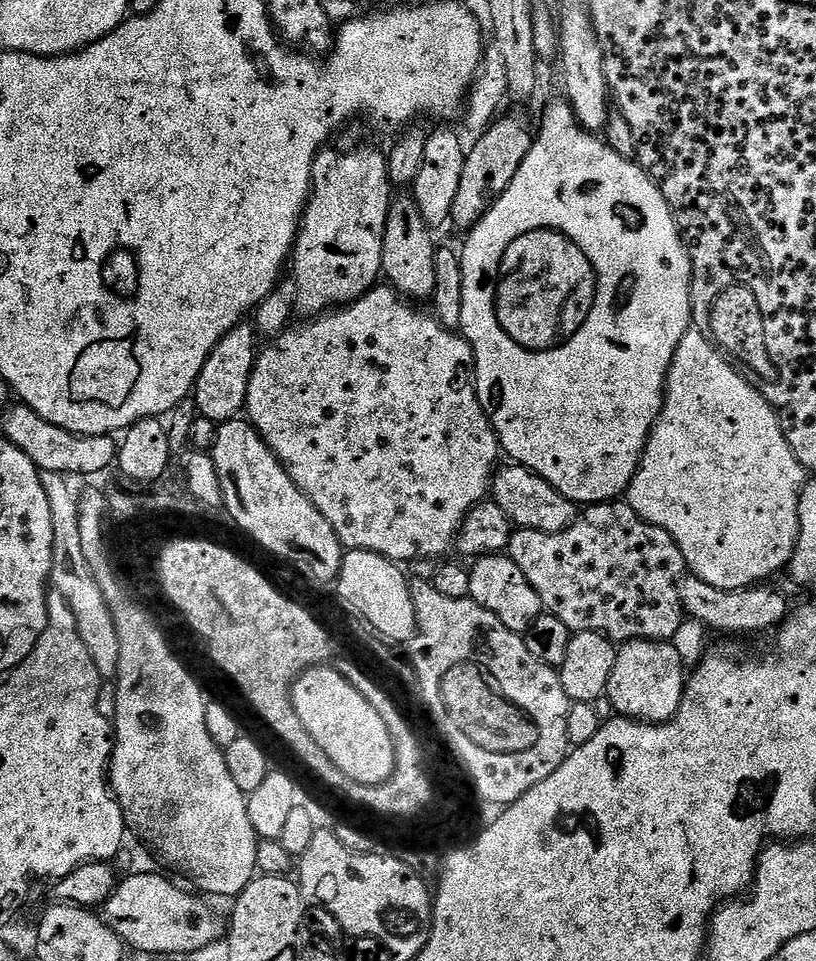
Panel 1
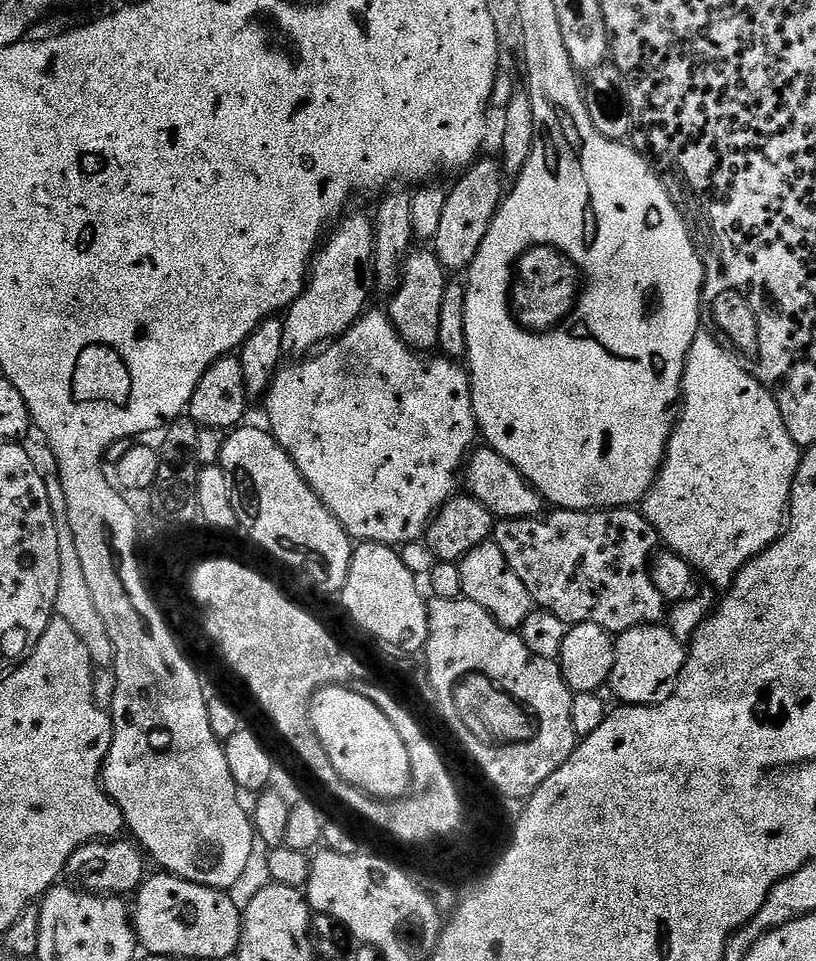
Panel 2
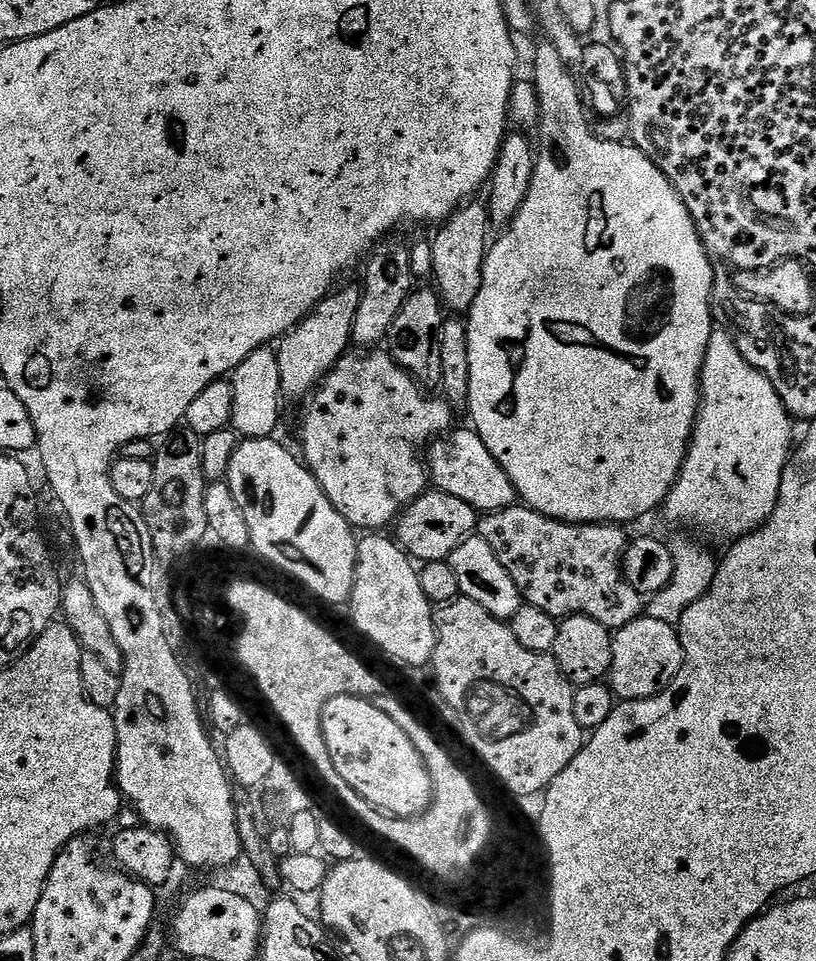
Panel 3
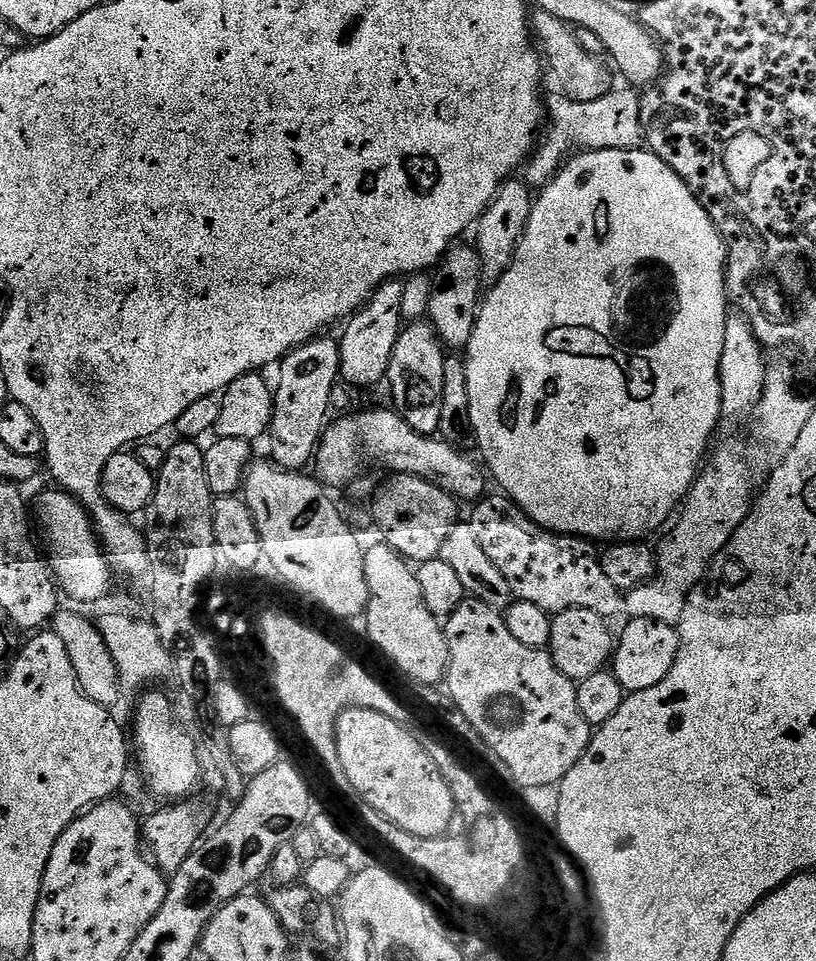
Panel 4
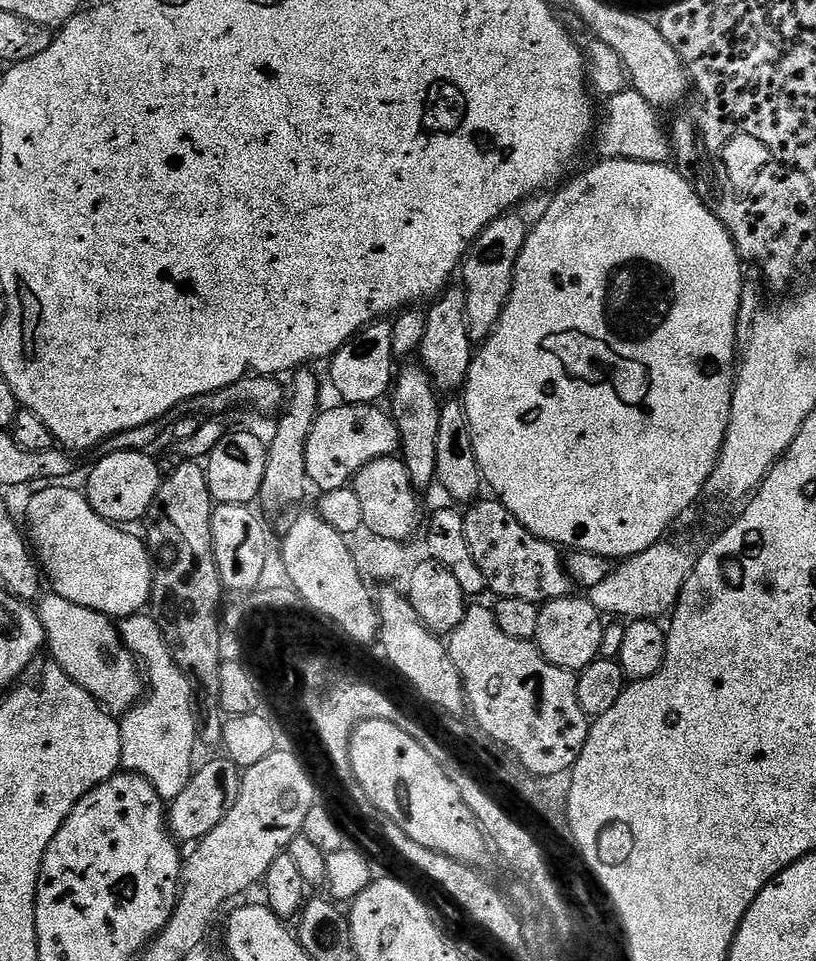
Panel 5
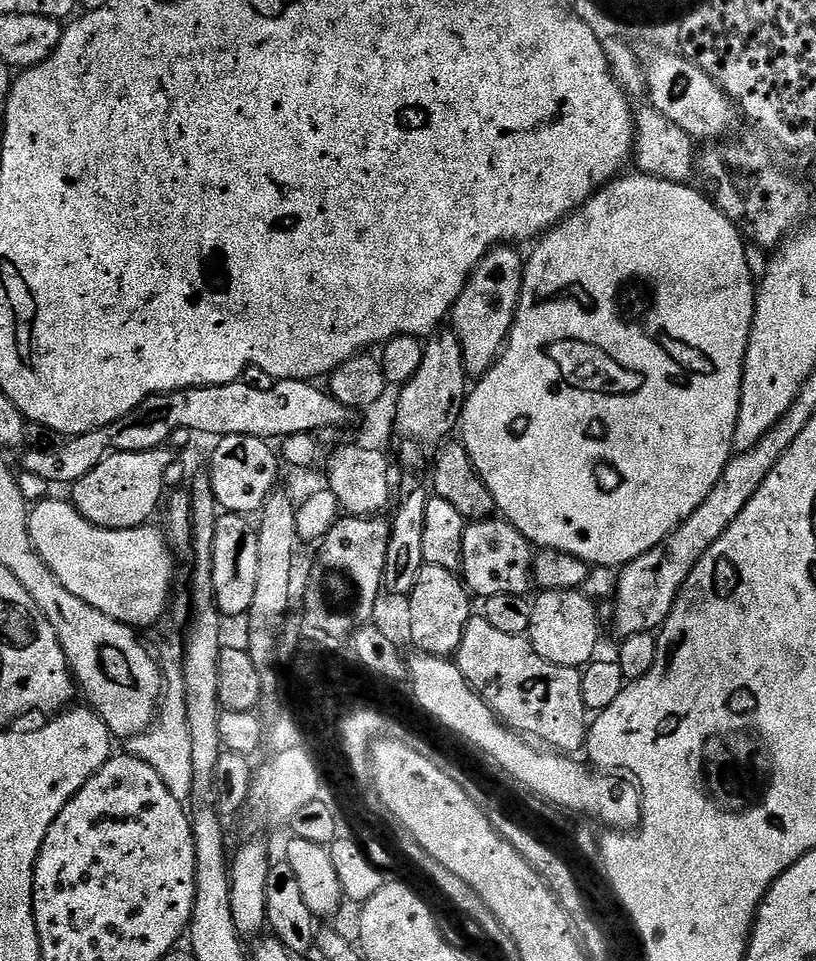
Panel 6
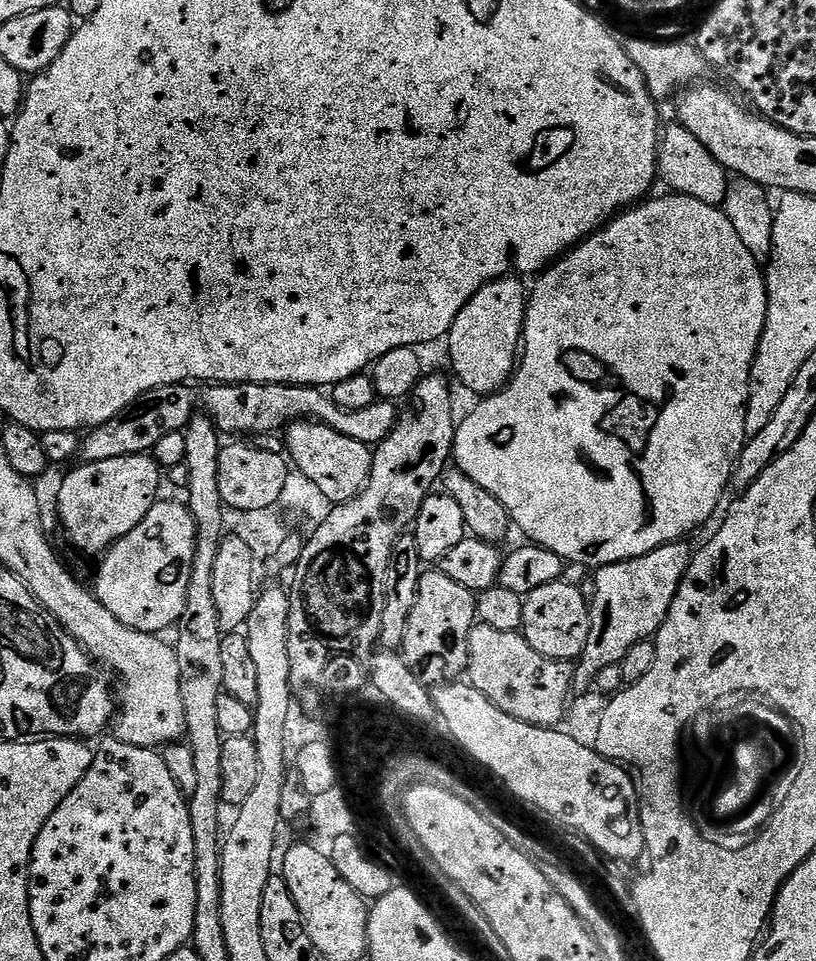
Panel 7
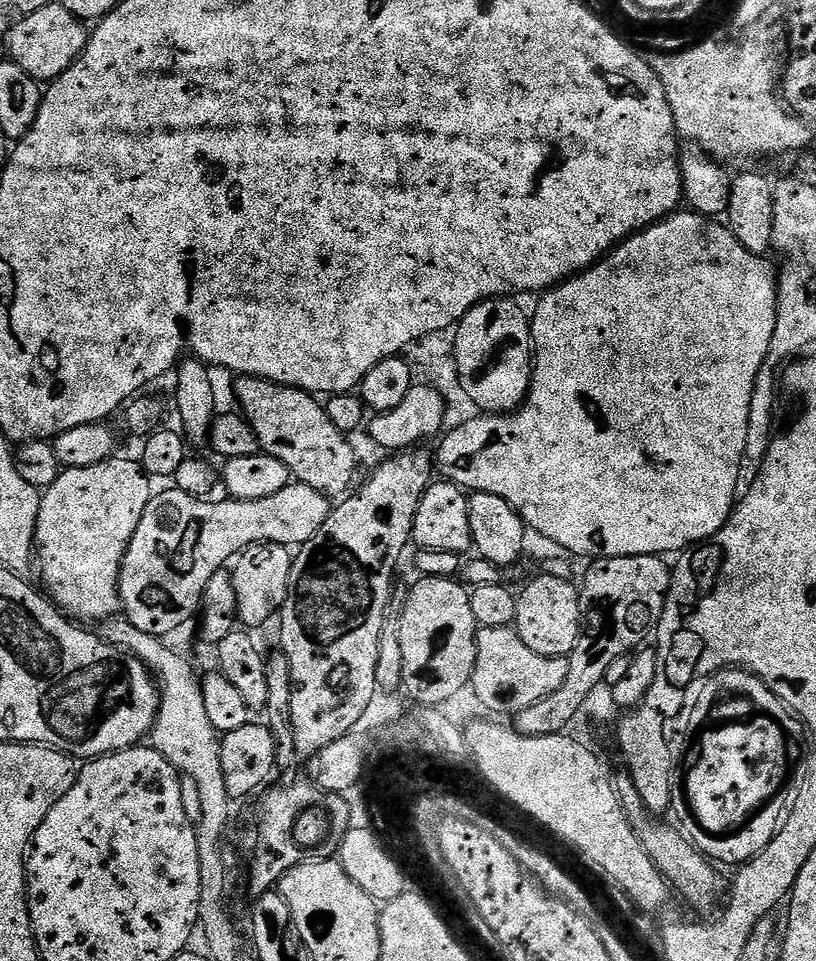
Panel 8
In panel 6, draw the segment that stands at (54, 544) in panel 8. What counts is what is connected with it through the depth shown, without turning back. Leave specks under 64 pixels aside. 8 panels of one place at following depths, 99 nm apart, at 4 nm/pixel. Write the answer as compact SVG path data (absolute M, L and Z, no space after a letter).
M164 446L145 452L113 452L111 456L105 456L98 466L94 466L86 478L71 485L72 505L82 514L82 518L99 528L122 530L147 524L153 519L160 499L161 504L165 499L166 466L170 466L175 459L175 451Z

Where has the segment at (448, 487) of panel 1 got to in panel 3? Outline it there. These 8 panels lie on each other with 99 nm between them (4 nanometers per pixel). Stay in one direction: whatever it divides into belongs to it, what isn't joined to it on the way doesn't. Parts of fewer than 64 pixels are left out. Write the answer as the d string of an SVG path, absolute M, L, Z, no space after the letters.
M368 350L363 354L365 356L352 356L353 354L345 354L342 359L336 363L328 375L320 382L320 387L312 393L308 404L304 408L304 417L300 420L300 448L303 463L308 465L312 472L312 477L322 486L322 490L326 494L326 498L330 498L330 502L338 510L338 514L342 514L342 518L346 518L353 529L368 528L364 530L384 530L384 527L391 525L393 521L399 517L400 513L413 504L420 495L426 491L430 484L430 477L426 467L426 460L422 453L427 449L428 445L436 439L437 436L443 436L453 427L452 415L454 409L447 400L428 396L424 397L425 389L416 383L411 374L402 366L398 366L398 362L387 351L384 350Z

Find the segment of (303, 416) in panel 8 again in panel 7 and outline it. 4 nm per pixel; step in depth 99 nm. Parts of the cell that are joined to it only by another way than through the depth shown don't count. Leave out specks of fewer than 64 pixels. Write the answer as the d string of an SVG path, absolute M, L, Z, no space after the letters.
M297 420L286 429L286 452L294 468L306 474L332 505L350 502L364 489L372 473L373 449L315 420Z

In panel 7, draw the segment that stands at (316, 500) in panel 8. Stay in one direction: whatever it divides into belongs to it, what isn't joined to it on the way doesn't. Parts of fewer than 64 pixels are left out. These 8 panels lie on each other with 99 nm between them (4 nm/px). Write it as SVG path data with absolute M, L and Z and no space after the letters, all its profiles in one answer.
M157 499L150 514L103 553L94 585L96 597L118 622L153 634L164 634L168 627L179 625L196 554L194 518L183 503L164 499Z

